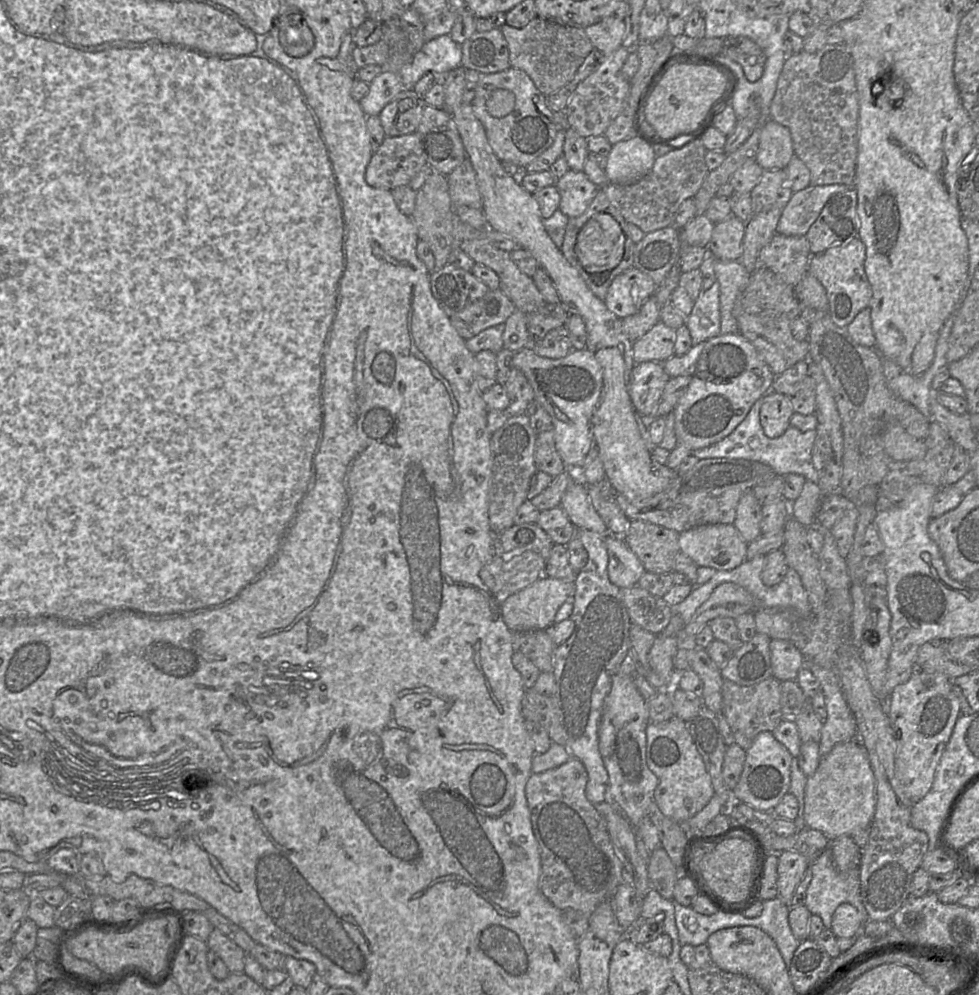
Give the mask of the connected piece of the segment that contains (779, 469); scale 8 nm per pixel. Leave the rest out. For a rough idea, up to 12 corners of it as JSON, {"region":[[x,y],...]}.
{"region":[[763,399],[721,441],[695,450],[700,459],[758,461],[777,475],[818,484],[812,461],[816,429],[790,426],[768,438]]}

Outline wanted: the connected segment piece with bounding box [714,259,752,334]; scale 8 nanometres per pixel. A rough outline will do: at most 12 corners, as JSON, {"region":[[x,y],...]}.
{"region":[[715,259],[721,334],[739,331],[735,303],[751,273],[739,260]]}

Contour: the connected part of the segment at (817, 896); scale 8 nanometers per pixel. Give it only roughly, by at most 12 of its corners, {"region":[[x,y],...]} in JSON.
{"region":[[829,849],[811,863],[805,906],[830,929],[836,908],[853,905],[869,921],[860,867],[841,872]]}

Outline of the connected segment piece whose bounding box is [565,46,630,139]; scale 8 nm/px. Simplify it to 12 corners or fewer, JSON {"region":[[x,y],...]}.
{"region":[[630,49],[602,55],[565,108],[580,136],[603,135],[622,112]]}

